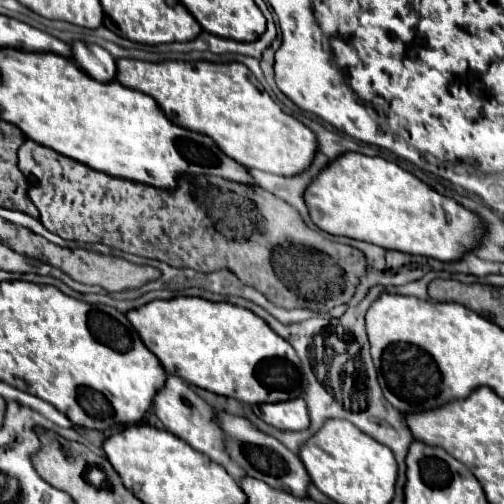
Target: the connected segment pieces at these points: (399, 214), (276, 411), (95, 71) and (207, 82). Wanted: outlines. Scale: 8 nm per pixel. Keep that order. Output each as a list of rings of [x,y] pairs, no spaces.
[[[353,151],[341,153],[327,163],[313,177],[303,199],[313,223],[321,231],[439,261],[457,261],[461,253],[469,253],[479,243],[483,233],[477,215],[457,201],[439,195],[413,173],[381,157],[367,157]]]
[[[289,399],[289,401],[279,401],[279,403],[261,403],[253,407],[255,415],[263,419],[265,423],[285,429],[285,431],[301,431],[309,427],[309,413],[305,399]]]
[[[73,41],[73,61],[89,75],[95,77],[97,81],[113,81],[115,77],[115,59],[99,45],[95,43],[83,43],[83,41]]]
[[[117,59],[115,81],[129,89],[135,89],[153,97],[173,125],[211,137],[215,145],[221,151],[225,151],[227,157],[235,159],[245,167],[253,167],[253,169],[261,169],[261,171],[285,175],[285,177],[297,175],[311,163],[313,153],[317,151],[317,141],[311,129],[305,127],[301,121],[285,115],[273,103],[273,99],[259,87],[259,81],[243,63],[209,63],[209,61],[149,63],[139,59]]]

